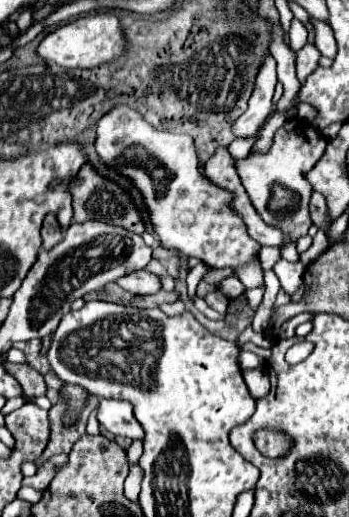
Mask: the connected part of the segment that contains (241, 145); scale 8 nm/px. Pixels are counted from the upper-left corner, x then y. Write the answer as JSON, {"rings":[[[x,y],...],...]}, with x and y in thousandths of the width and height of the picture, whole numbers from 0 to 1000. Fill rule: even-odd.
{"rings":[[[762,234],[751,240],[751,244],[742,248],[742,251],[736,253],[734,261],[725,265],[713,265],[713,267],[676,267],[670,273],[665,273],[665,277],[653,282],[653,292],[659,294],[662,302],[670,306],[670,311],[679,313],[685,308],[699,308],[705,306],[705,302],[711,302],[719,284],[725,282],[725,279],[734,275],[734,271],[739,269],[742,257],[751,251],[751,246],[756,244],[756,240],[762,238]]]}

